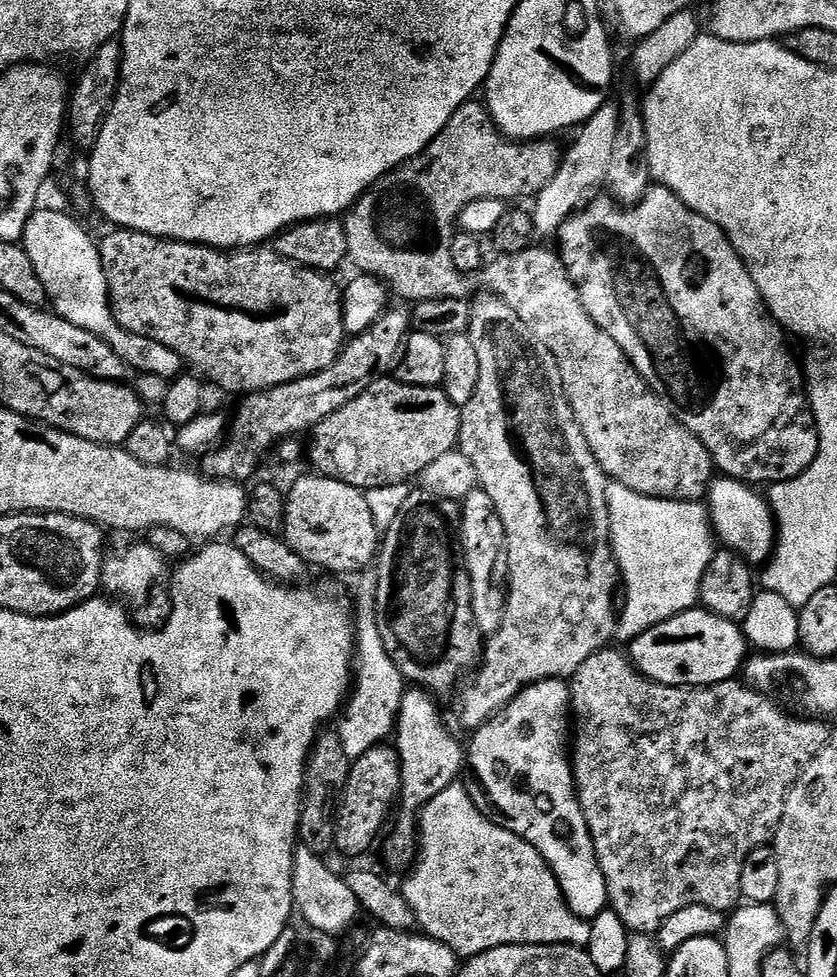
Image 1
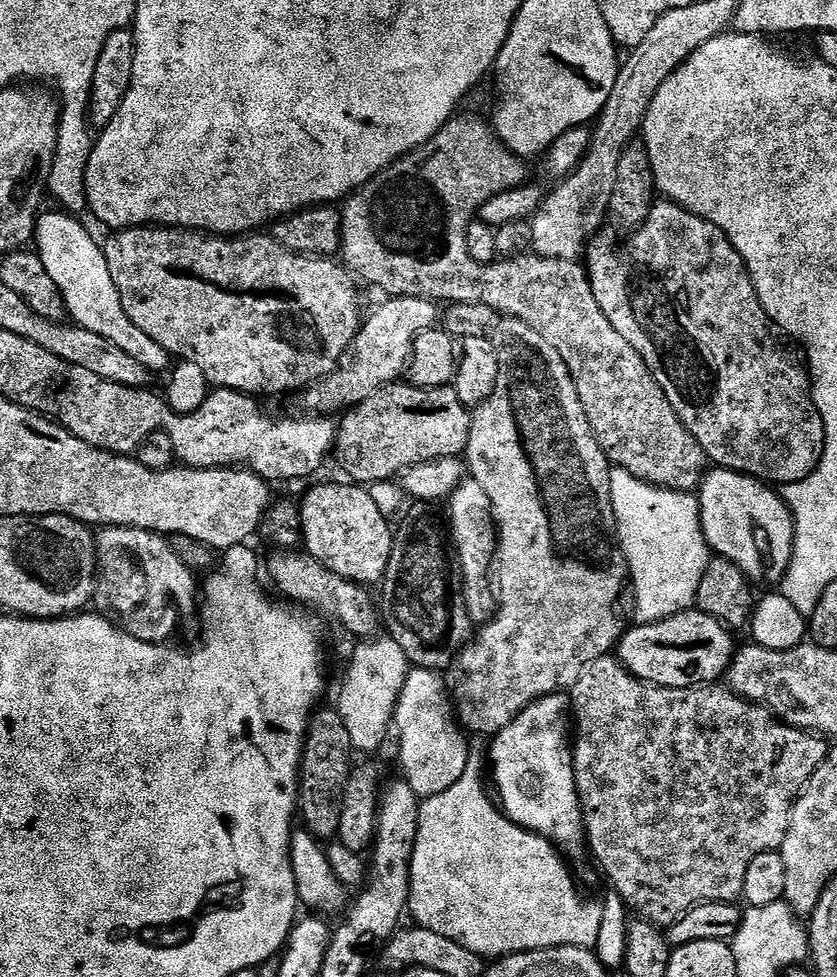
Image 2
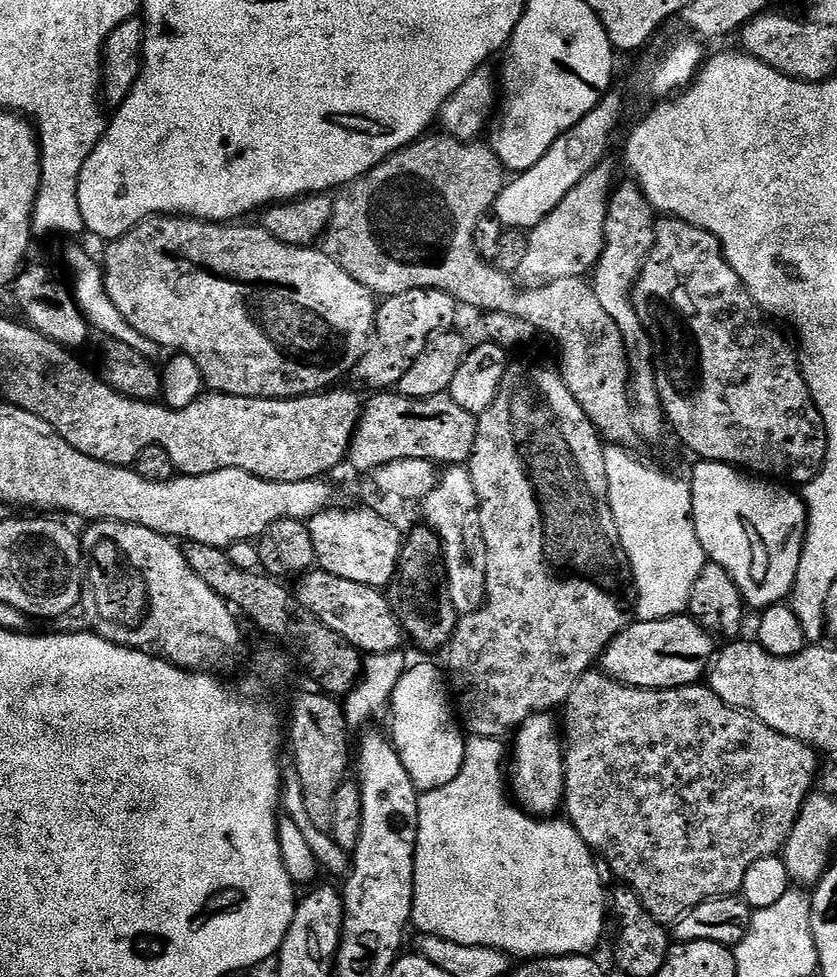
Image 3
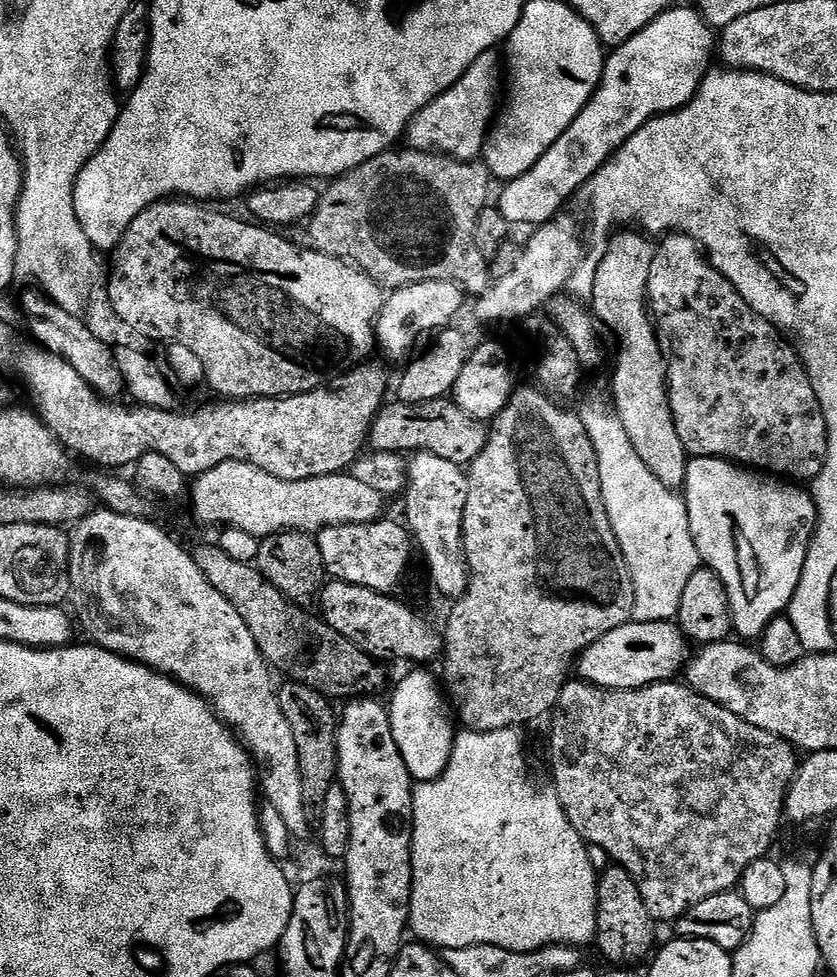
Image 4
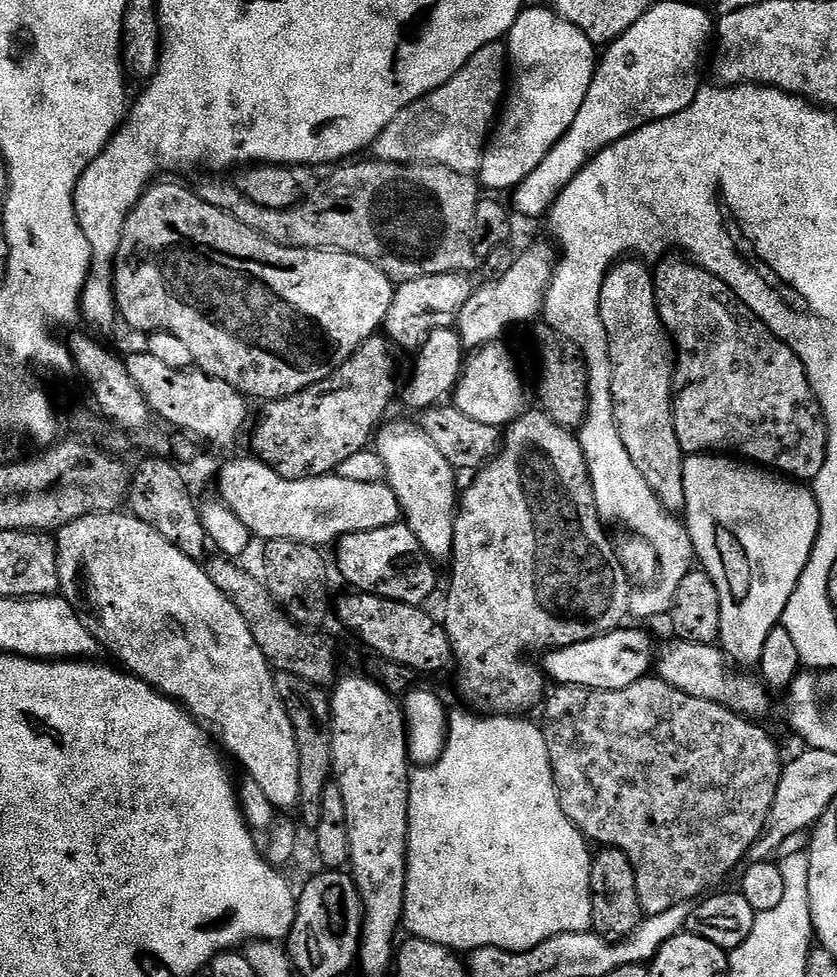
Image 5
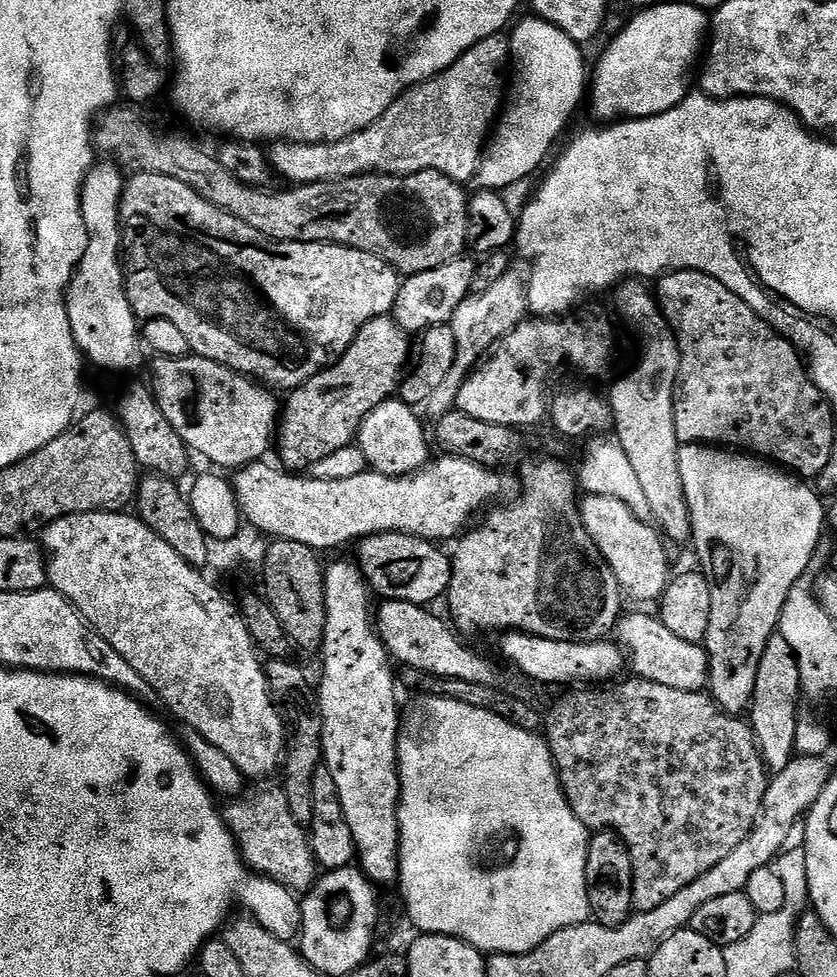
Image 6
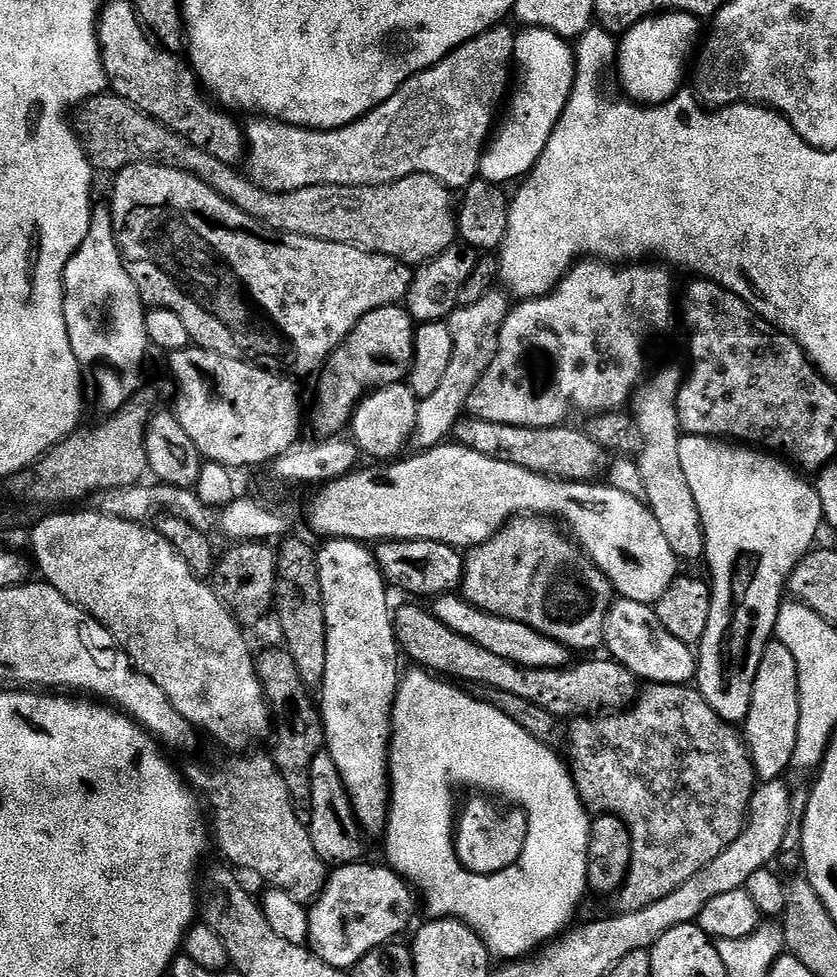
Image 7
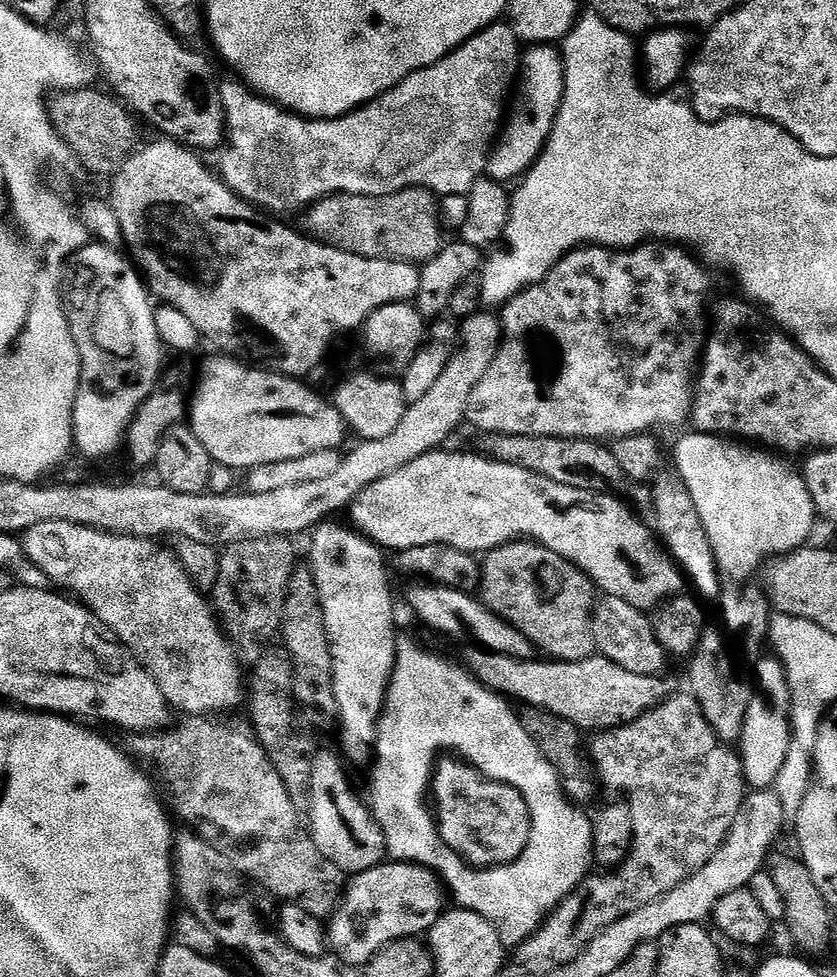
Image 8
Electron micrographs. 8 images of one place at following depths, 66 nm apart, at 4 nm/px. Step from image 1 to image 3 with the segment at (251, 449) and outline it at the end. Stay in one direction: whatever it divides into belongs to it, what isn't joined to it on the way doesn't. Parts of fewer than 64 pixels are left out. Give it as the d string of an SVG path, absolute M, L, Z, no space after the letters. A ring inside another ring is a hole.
M406 290L406 294L383 297L376 310L376 326L364 356L357 362L354 377L368 390L392 390L402 382L406 370L414 366L418 354L426 350L426 342L436 332L453 327L458 302L442 290Z

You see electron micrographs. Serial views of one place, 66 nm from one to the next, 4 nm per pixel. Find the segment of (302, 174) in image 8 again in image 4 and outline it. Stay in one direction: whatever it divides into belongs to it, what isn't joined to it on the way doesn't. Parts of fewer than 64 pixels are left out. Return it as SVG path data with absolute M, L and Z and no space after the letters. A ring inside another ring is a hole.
M493 50L476 59L466 74L462 74L462 78L450 86L450 90L434 98L430 106L423 108L408 123L407 147L418 152L439 152L442 156L452 156L465 162L475 161L483 153L484 143L488 141L501 96L502 56L499 51Z

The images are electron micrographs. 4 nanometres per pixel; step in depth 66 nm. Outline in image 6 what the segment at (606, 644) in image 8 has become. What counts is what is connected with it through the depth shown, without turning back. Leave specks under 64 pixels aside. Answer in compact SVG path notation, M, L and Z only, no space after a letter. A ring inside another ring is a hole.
M644 612L621 615L615 626L614 636L624 649L630 661L630 668L636 671L633 673L639 679L658 682L658 686L670 686L673 690L687 692L704 692L709 687L707 647L678 638L678 634L666 630L659 615L647 616Z

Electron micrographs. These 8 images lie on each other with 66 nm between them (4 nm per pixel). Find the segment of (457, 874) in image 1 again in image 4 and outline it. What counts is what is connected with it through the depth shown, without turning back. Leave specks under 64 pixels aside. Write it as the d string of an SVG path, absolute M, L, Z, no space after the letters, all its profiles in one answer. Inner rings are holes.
M503 728L493 732L469 732L460 730L456 733L456 741L452 747L452 757L446 766L446 770L436 780L425 780L417 783L412 789L412 805L414 806L414 818L412 819L412 897L410 898L410 914L408 915L408 927L411 935L419 943L427 944L436 950L446 948L461 948L462 946L502 946L502 950L514 950L515 952L537 952L539 948L549 948L552 944L566 944L569 946L591 945L596 939L596 881L598 879L598 868L592 865L593 853L589 845L584 843L584 839L574 830L574 826L566 818L562 806L558 802L555 791L547 787L539 788L532 781L532 776L528 773L528 756L524 753L524 740L521 733L514 728Z

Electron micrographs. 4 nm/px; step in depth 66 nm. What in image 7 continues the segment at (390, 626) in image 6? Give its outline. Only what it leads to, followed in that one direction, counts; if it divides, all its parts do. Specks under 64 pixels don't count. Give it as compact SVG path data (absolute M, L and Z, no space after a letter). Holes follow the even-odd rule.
M408 603L412 604L404 604L398 608L398 615L394 620L401 653L407 659L409 656L413 665L441 678L451 678L468 686L481 684L487 688L502 690L502 694L526 698L526 702L534 702L534 706L542 706L542 710L550 710L550 714L558 718L579 718L588 713L599 713L601 710L620 710L636 702L636 675L611 658L584 658L581 659L584 660L581 664L573 663L567 668L550 670L518 666L514 662L506 662L506 658L498 658L498 654L490 654L490 650L478 646L478 642L470 642L462 638L462 634L454 634L454 630L438 622L427 607L419 608L416 605L419 603Z

